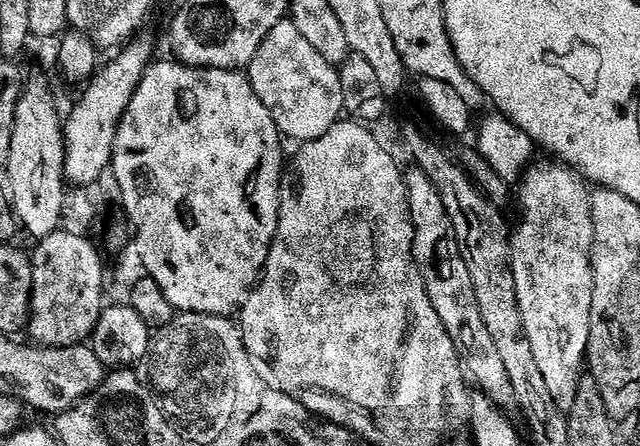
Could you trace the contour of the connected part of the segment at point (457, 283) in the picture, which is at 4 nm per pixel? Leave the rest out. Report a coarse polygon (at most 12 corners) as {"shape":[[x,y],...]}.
{"shape":[[405,173],[414,261],[465,379],[513,422],[516,389],[432,178]]}

